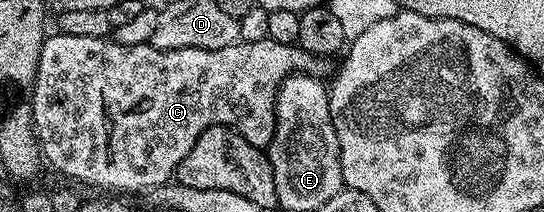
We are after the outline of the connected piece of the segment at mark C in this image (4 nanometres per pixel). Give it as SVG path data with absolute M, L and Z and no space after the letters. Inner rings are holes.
M56 31L54 35L45 36L44 45L40 49L40 58L36 68L36 78L30 83L32 89L32 124L36 127L36 138L40 140L40 151L45 162L48 161L60 173L73 177L76 181L82 181L86 185L93 185L96 189L117 189L120 193L140 193L151 191L159 185L167 185L173 180L178 163L190 155L198 135L215 125L226 125L233 129L246 143L250 143L255 149L267 150L272 141L272 130L276 127L276 90L281 83L291 77L293 73L319 74L321 62L311 53L300 48L299 45L287 45L286 43L274 43L270 40L260 42L235 41L230 47L218 47L217 49L156 49L151 45L123 45L114 39L102 37L79 37L78 35L66 35Z

